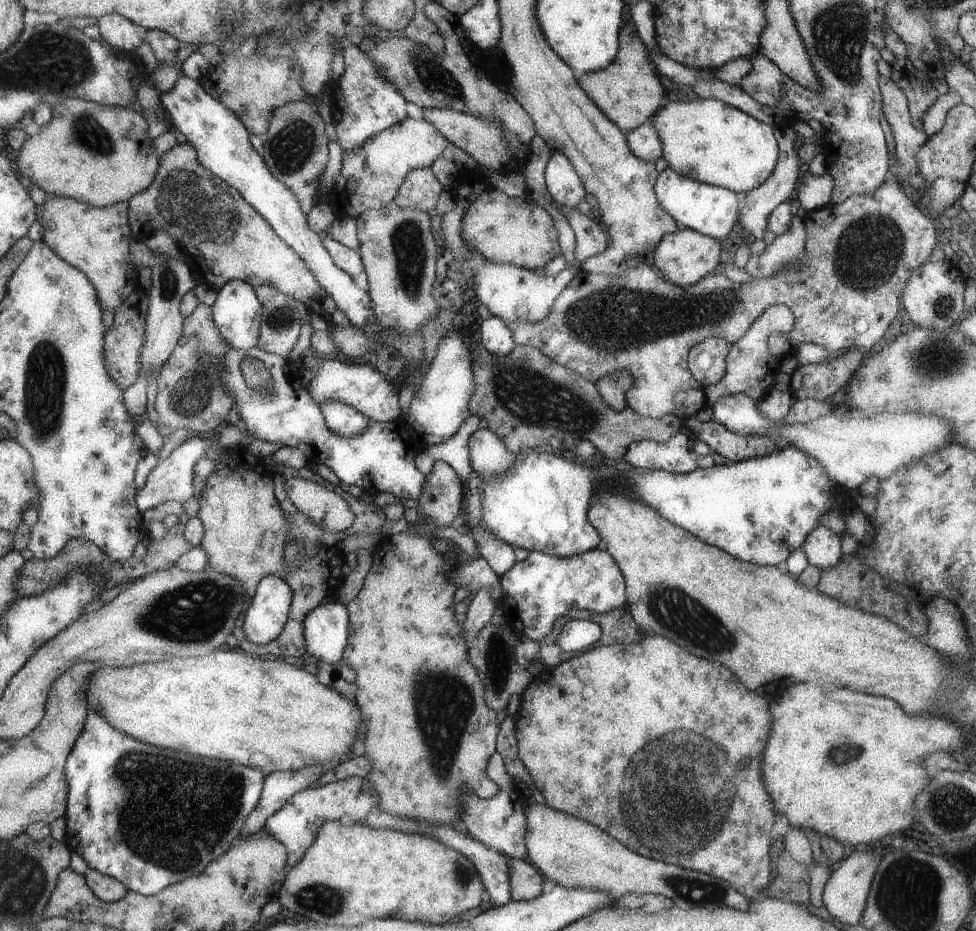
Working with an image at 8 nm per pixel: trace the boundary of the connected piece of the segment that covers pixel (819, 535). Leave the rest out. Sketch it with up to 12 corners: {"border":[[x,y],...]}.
{"border":[[818,525],[802,548],[810,565],[840,560],[840,538]]}

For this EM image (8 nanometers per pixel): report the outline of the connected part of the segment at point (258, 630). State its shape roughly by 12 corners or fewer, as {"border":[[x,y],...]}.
{"border":[[268,575],[258,583],[243,622],[263,645],[282,632],[290,585]]}

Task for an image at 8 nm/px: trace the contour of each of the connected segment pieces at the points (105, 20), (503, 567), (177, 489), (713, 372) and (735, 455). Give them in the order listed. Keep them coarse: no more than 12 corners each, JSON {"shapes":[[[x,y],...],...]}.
{"shapes":[[[128,17],[98,20],[103,38],[128,54],[142,45],[147,30]],[[484,527],[471,532],[476,556],[499,576],[516,562],[515,550]],[[200,434],[176,445],[138,489],[144,512],[194,494],[195,462],[215,449]],[[710,337],[689,352],[705,388],[725,378],[730,349]],[[685,420],[730,462],[776,452],[774,439],[741,435],[716,420]]]}

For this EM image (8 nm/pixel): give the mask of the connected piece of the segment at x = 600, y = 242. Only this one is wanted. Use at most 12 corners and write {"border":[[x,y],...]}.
{"border":[[578,207],[562,214],[575,232],[581,264],[601,255],[611,241],[602,227]]}

